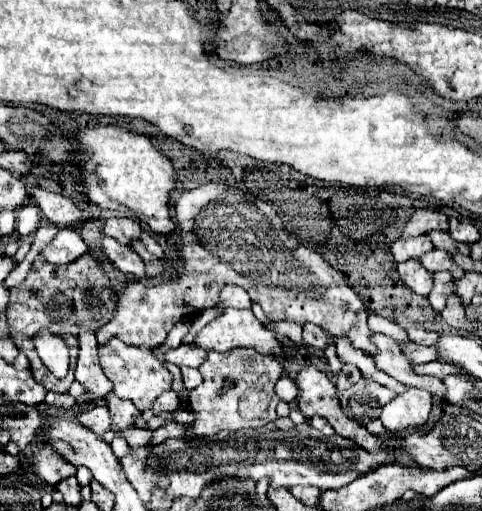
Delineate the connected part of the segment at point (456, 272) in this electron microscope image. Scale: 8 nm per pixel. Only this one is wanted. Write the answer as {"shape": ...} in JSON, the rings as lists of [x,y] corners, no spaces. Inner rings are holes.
{"shape":[[[432,250],[432,252],[424,254],[424,256],[420,258],[420,262],[422,262],[424,268],[426,268],[428,272],[432,272],[432,274],[438,272],[438,270],[450,270],[454,278],[464,276],[464,270],[452,260],[452,256],[448,256],[446,250]]]}

